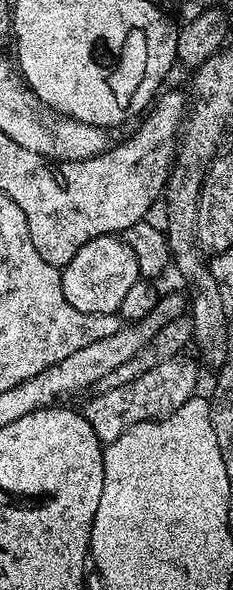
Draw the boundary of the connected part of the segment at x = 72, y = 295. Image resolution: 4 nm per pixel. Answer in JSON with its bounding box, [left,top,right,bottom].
[60,235,142,315]

